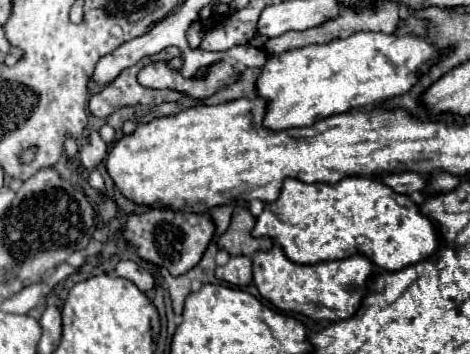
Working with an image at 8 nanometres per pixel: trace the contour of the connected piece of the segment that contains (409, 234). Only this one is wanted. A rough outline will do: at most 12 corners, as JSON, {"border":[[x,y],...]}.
{"border":[[374,177],[286,179],[256,219],[294,263],[400,271],[438,249]]}

